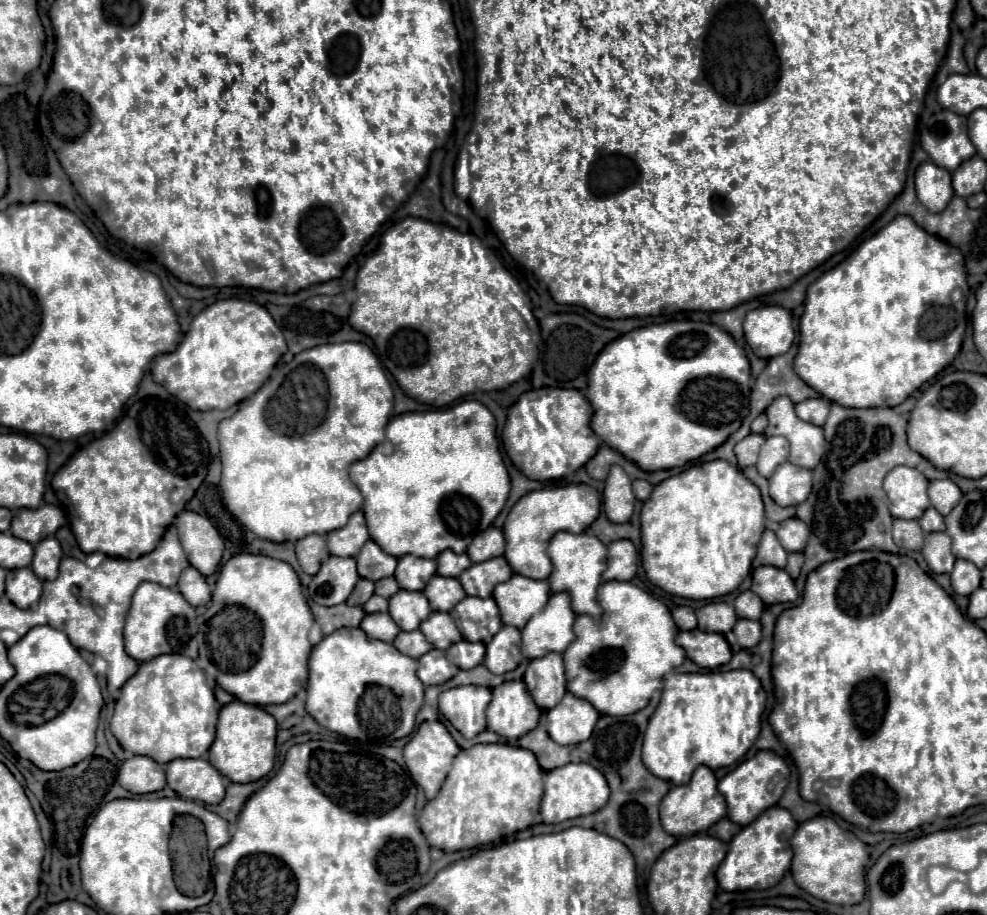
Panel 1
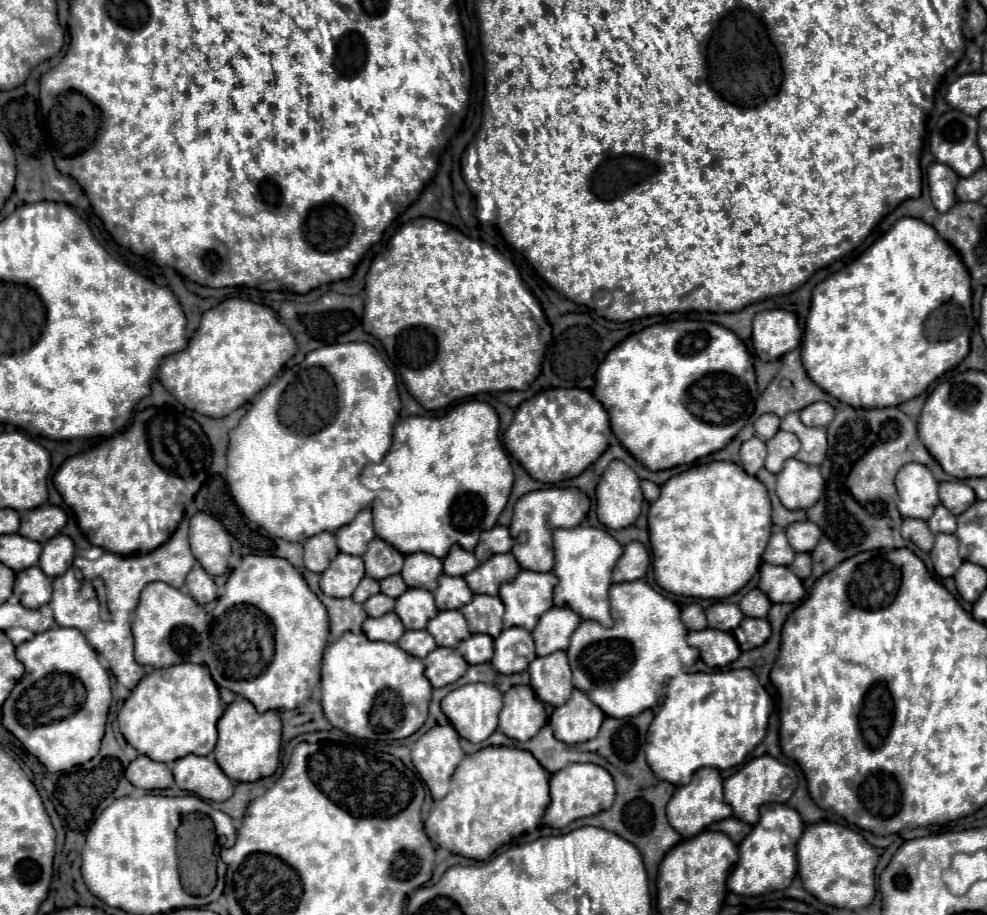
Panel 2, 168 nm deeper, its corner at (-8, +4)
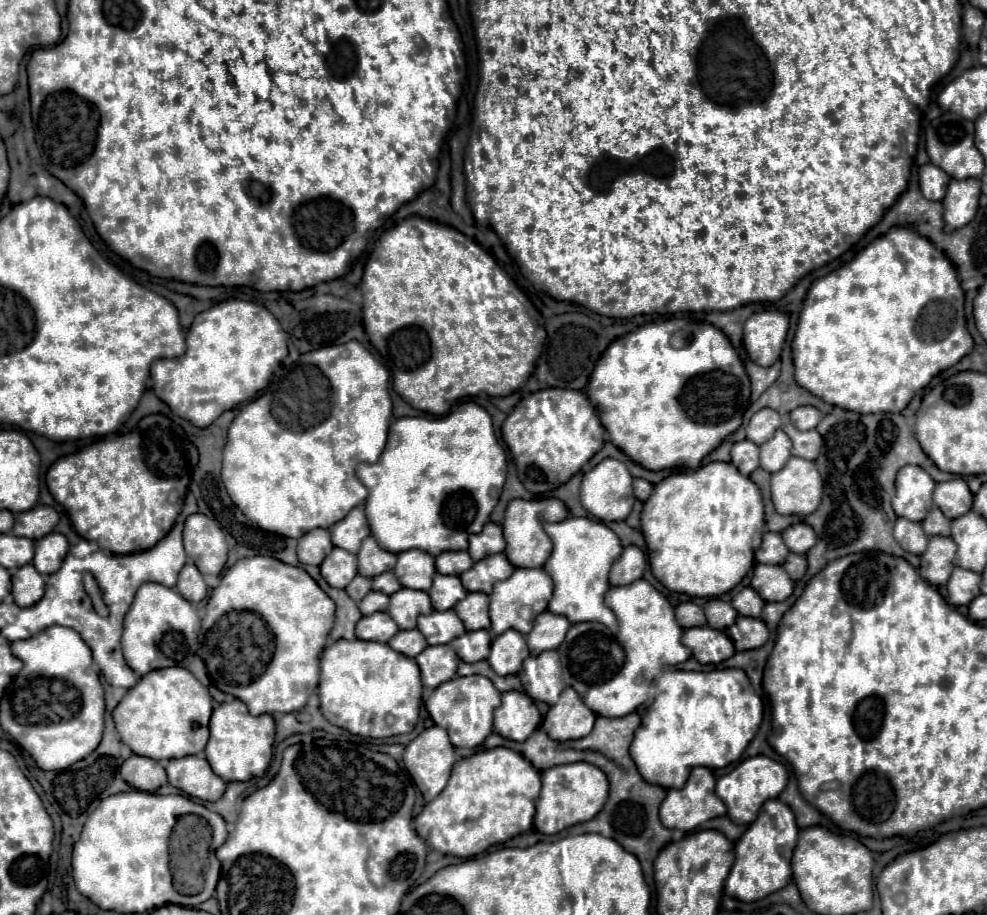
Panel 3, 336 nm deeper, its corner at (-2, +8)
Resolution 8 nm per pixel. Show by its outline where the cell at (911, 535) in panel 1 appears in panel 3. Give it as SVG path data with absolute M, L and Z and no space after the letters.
M898 519L894 527L894 539L898 545L914 555L922 555L922 551L928 545L928 535L922 531L920 523L908 521L908 519Z

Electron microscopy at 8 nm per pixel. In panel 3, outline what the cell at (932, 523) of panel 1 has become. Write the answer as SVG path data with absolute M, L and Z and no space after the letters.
M932 507L930 513L926 515L926 519L922 521L922 529L926 531L928 537L934 535L950 535L950 519L944 517L944 513L938 507Z

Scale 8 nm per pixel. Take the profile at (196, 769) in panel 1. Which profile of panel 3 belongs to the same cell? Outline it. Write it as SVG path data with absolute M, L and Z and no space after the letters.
M202 755L170 759L166 763L166 773L172 787L178 787L190 797L202 801L218 801L226 789L226 783L218 775L214 775Z

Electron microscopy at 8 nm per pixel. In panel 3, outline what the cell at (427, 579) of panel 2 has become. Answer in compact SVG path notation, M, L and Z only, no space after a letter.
M418 549L398 553L398 563L394 567L394 573L404 587L428 591L432 587L432 577L436 573L434 557Z

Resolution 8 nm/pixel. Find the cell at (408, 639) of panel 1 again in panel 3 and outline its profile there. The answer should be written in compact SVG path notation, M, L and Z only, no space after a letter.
M412 629L412 631L398 631L398 635L390 639L388 645L406 657L416 657L428 643L418 629Z

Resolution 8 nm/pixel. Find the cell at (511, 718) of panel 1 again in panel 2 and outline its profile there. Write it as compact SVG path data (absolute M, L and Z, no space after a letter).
M514 685L504 693L498 729L518 741L532 739L546 723L546 707L540 703L530 685Z

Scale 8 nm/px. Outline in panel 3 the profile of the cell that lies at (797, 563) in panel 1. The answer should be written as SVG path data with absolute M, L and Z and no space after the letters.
M790 553L788 559L786 559L786 563L782 567L790 575L792 581L800 581L804 577L804 573L806 573L806 557Z

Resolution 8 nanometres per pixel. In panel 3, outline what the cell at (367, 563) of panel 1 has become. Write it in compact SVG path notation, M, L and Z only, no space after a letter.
M366 537L358 551L358 573L366 577L376 577L384 571L392 571L396 555L378 547L374 537Z

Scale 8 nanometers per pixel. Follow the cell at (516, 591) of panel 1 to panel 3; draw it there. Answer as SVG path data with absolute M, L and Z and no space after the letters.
M516 569L508 579L494 583L494 591L490 595L490 631L494 635L502 635L506 629L516 629L522 635L530 633L534 617L546 611L552 595L552 579L544 569Z

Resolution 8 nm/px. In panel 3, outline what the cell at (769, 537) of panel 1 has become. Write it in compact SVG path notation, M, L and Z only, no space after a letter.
M764 533L762 537L762 545L760 549L756 551L756 561L758 563L770 563L770 565L782 565L786 561L786 555L788 555L788 547L784 545L780 533Z

